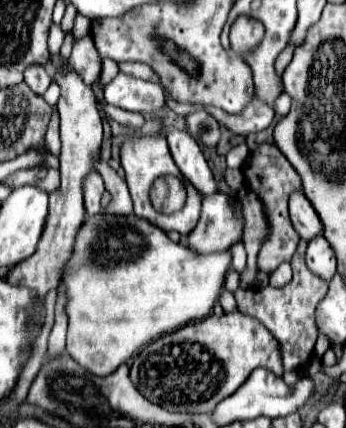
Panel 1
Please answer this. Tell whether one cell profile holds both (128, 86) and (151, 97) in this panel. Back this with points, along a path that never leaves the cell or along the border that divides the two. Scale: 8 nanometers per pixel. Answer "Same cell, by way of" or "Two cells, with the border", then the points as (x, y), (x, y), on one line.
Same cell, by way of (140, 87)

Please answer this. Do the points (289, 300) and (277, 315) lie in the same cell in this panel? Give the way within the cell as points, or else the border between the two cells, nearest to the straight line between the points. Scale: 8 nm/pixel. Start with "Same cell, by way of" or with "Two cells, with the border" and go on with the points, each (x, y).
Same cell, by way of (278, 304)

